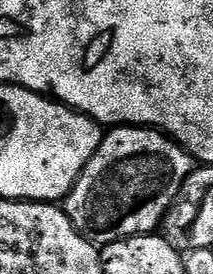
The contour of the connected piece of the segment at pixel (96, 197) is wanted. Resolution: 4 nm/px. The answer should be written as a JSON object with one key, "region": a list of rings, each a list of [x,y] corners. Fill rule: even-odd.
{"region":[[[116,126],[102,135],[100,148],[64,199],[66,215],[89,242],[101,248],[122,238],[155,233],[178,198],[196,159],[161,130]]]}

